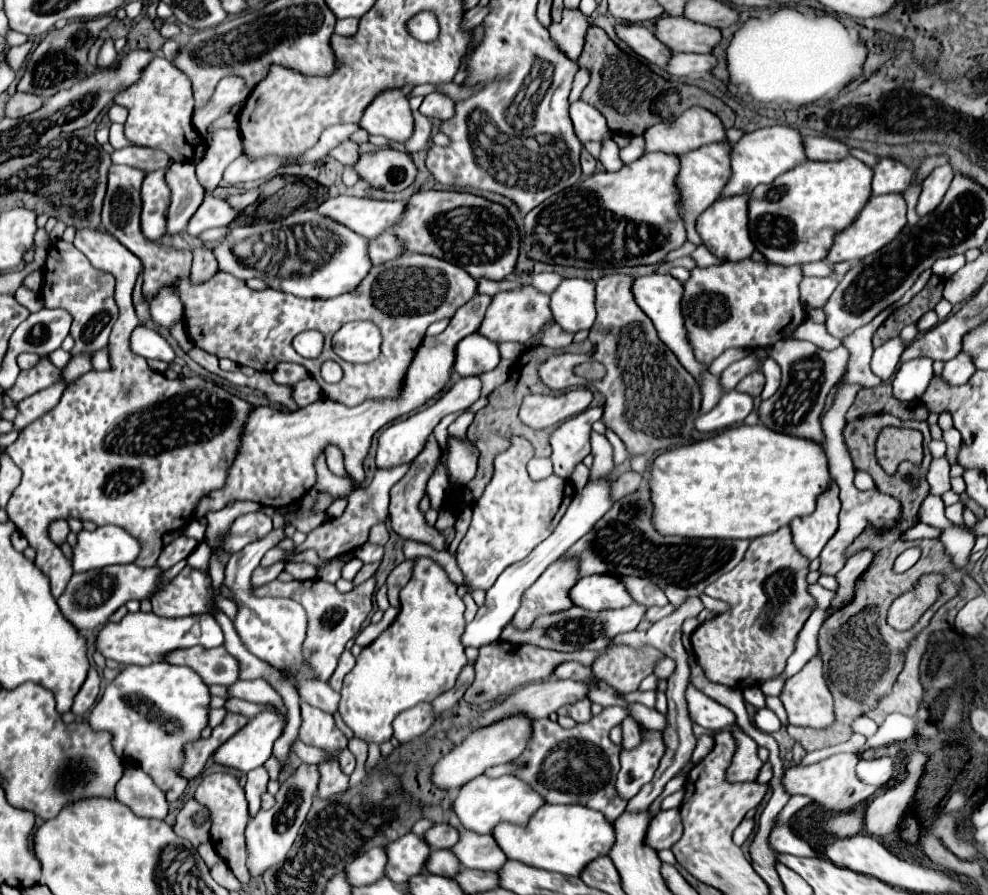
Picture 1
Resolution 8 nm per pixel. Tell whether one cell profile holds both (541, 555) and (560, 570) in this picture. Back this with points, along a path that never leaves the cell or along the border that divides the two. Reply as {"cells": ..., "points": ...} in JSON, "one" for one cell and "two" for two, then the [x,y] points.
{"cells":"two","points":[[511,623],[514,614],[520,608],[522,594],[534,584],[550,564],[563,557]]}

